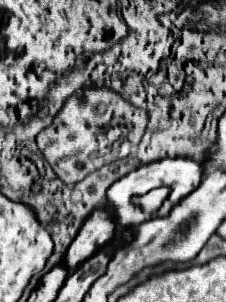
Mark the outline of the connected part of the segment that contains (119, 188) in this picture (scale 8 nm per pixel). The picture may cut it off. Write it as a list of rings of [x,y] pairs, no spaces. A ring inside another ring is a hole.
[[[179,157],[179,159],[161,159],[161,161],[153,161],[153,163],[147,163],[147,165],[141,165],[139,169],[127,173],[123,179],[115,181],[109,191],[107,191],[107,201],[111,203],[113,211],[115,211],[115,221],[123,227],[129,227],[129,225],[141,225],[145,219],[151,219],[153,215],[151,213],[145,213],[133,199],[137,195],[143,195],[155,187],[171,187],[171,195],[163,201],[161,209],[155,211],[155,215],[163,217],[171,211],[171,207],[175,203],[179,203],[183,197],[187,197],[193,189],[197,189],[199,181],[201,181],[201,175],[203,175],[203,169],[205,169],[205,159],[197,161],[197,159],[185,159],[185,157]]]

